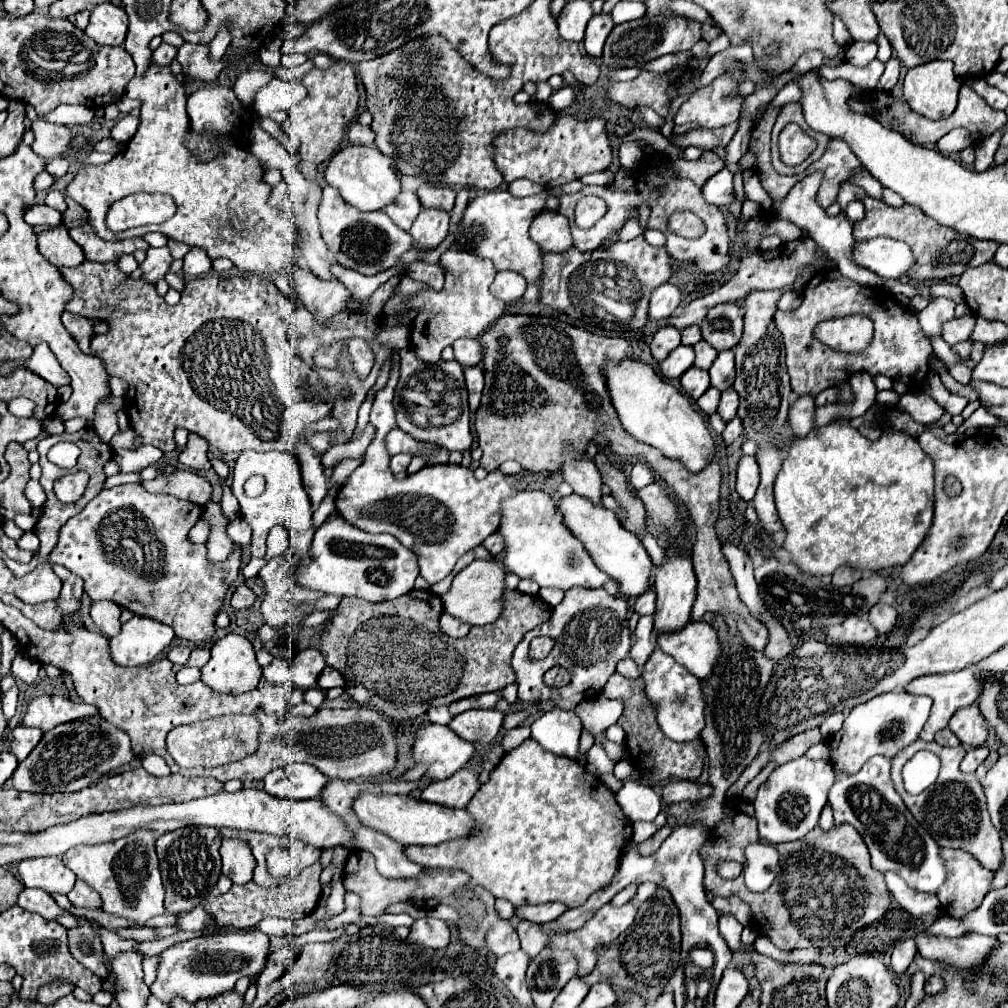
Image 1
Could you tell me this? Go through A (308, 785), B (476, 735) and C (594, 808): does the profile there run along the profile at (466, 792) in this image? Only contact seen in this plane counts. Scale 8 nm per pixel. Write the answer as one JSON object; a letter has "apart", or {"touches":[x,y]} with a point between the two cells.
{"A":"apart","B":"apart","C":{"touches":[472,796]}}

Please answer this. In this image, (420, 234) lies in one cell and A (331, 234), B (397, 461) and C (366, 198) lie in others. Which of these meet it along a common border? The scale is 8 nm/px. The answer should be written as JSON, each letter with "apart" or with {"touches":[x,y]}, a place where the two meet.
{"A":{"touches":[412,238]},"B":"apart","C":"apart"}

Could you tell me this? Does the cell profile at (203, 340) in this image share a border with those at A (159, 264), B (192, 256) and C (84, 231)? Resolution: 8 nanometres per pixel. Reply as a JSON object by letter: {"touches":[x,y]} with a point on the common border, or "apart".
{"A":{"touches":[148,280]},"B":{"touches":[200,274]},"C":{"touches":[100,261]}}

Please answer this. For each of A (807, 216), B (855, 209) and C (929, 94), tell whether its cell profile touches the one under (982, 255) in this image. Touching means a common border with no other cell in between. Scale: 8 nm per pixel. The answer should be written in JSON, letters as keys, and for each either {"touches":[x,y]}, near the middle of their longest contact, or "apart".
{"A":{"touches":[852,232]},"B":{"touches":[864,212]},"C":"apart"}

